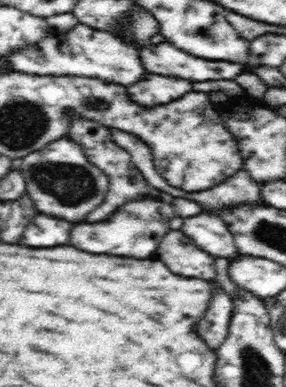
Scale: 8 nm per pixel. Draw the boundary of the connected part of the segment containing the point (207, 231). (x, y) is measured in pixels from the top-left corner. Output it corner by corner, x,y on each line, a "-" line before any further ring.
202,213
184,221
182,231
206,253
214,257
232,257
236,245
226,223
210,213

